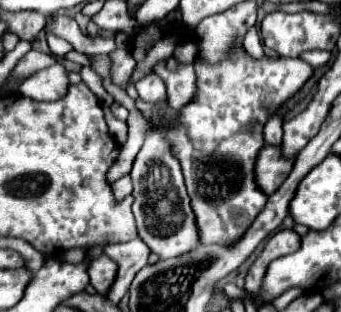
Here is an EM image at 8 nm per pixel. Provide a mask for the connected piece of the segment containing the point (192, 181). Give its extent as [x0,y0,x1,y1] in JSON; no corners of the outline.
[154,51,312,247]

